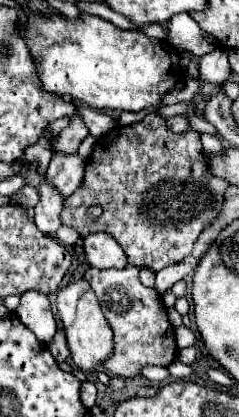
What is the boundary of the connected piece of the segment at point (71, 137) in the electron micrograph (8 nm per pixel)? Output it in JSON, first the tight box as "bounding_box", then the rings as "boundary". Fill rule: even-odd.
{"bounding_box":[53,111,89,153],"boundary":[[[75,111],[71,115],[71,121],[69,125],[61,131],[57,143],[53,145],[53,151],[59,151],[59,153],[77,153],[77,147],[79,143],[89,135],[79,111]]]}

